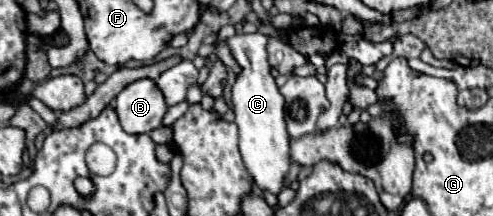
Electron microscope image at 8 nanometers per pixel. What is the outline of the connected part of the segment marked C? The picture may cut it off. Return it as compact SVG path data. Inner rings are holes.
M237 33L227 39L227 47L241 67L241 73L233 85L233 113L239 127L239 151L243 163L259 189L279 193L283 189L283 179L289 171L289 135L283 119L283 95L271 75L271 65L267 61L267 35L263 33Z

